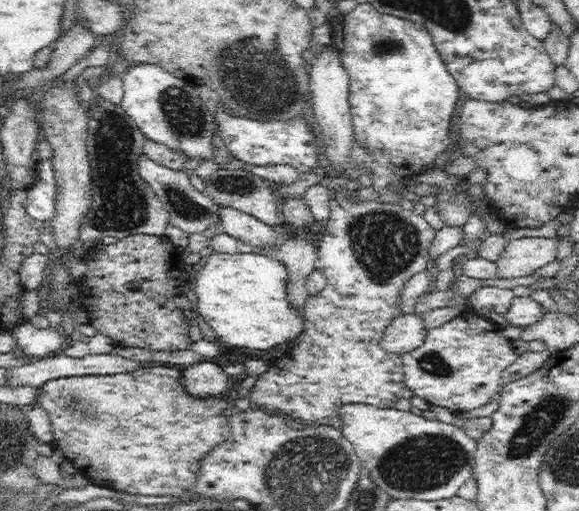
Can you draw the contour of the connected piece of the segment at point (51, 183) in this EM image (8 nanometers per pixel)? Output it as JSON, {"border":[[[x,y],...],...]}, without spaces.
{"border":[[[51,159],[40,161],[34,170],[36,172],[36,182],[26,190],[24,205],[27,214],[41,224],[53,217],[58,187]]]}

